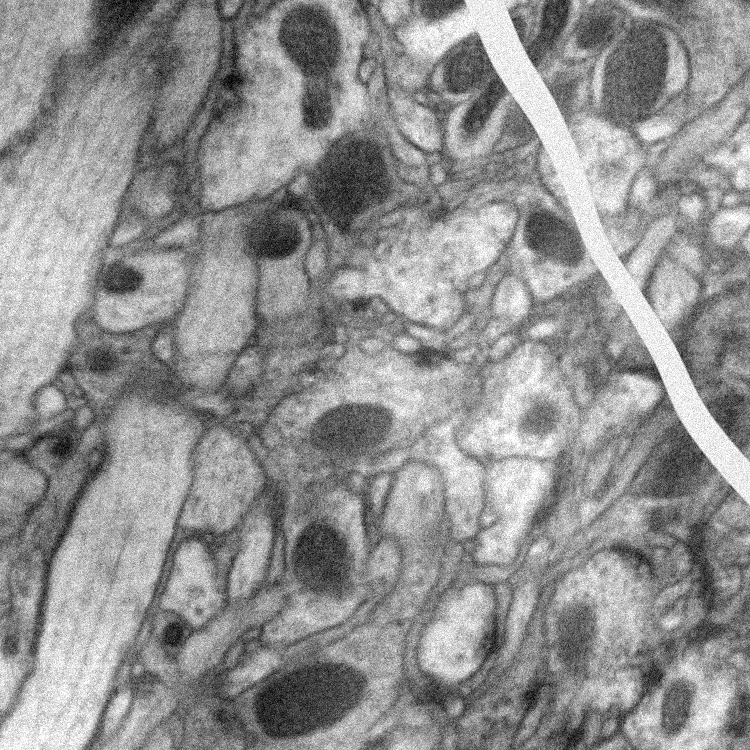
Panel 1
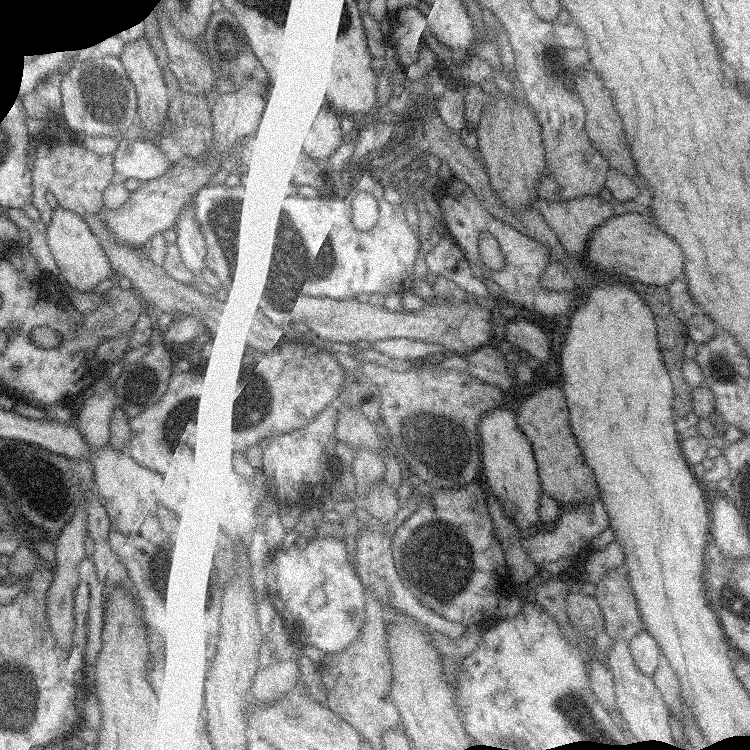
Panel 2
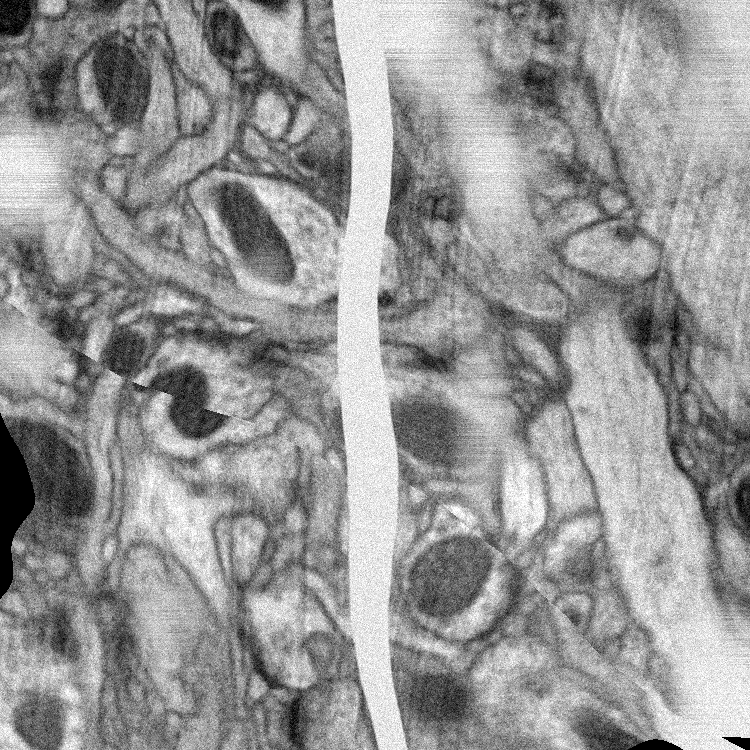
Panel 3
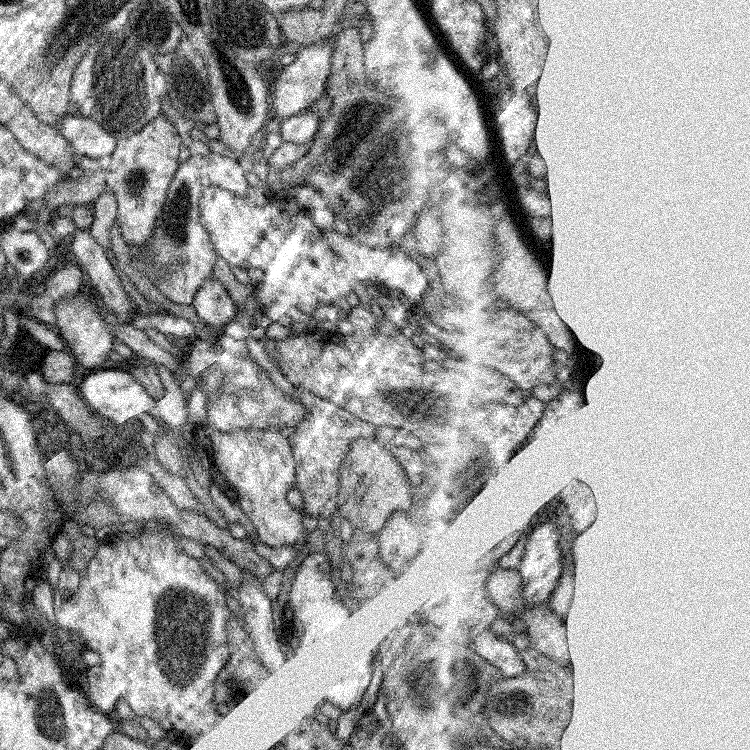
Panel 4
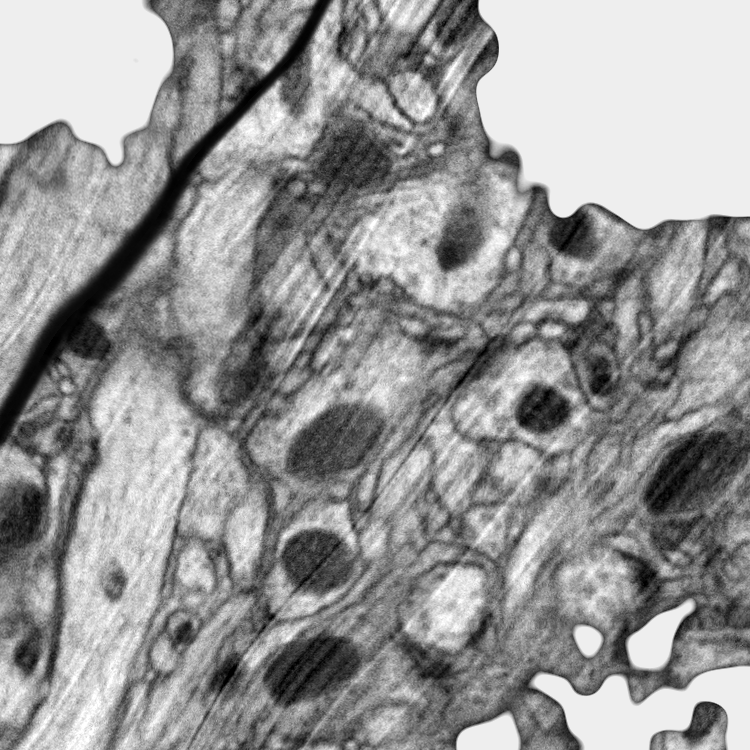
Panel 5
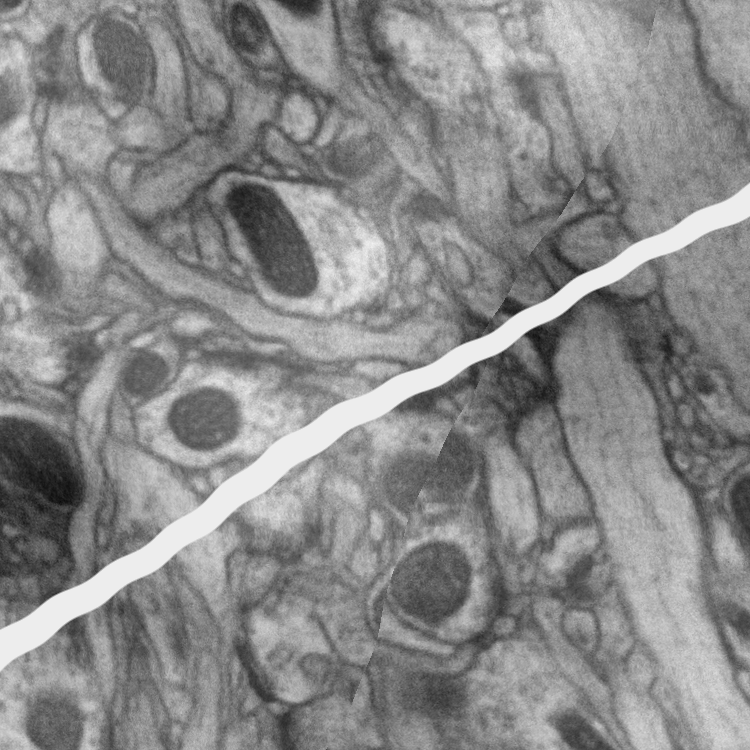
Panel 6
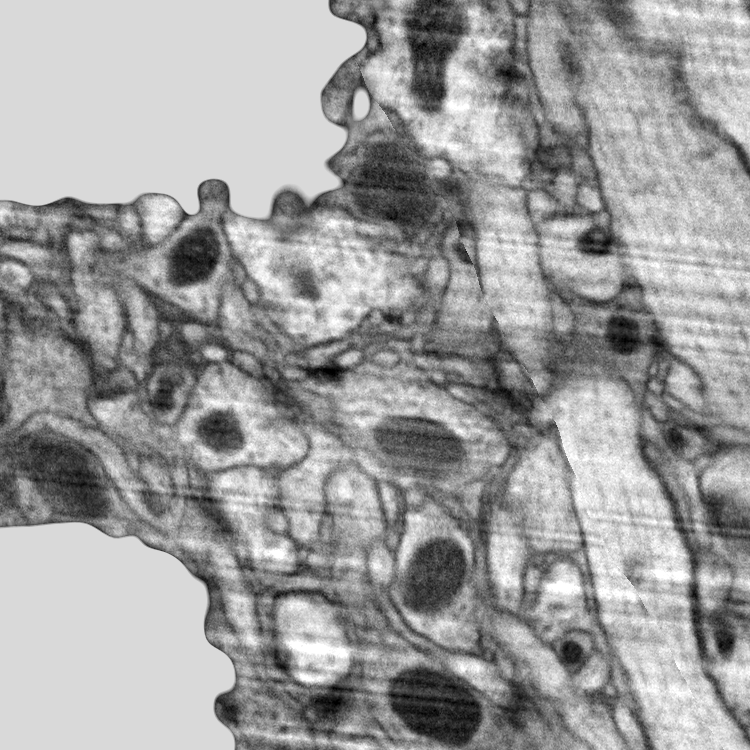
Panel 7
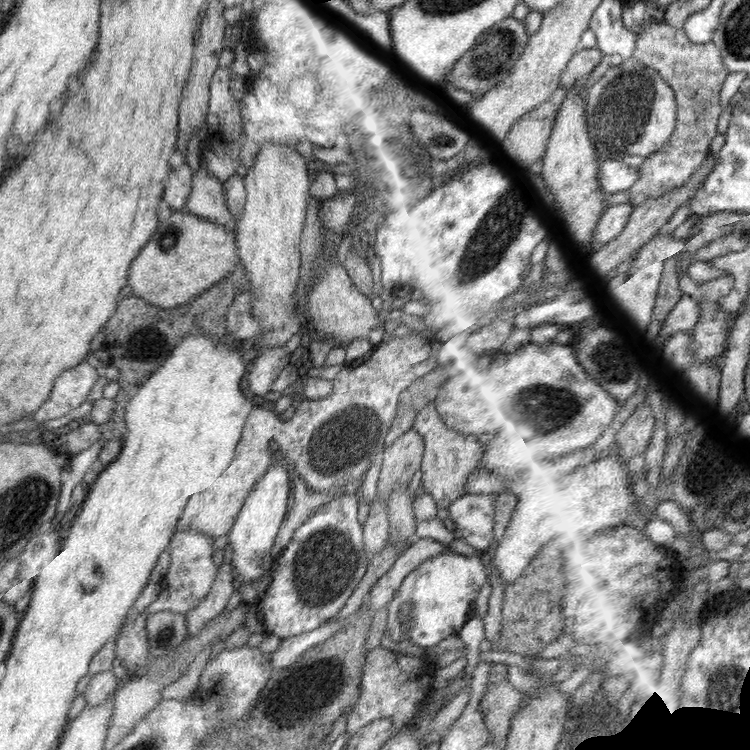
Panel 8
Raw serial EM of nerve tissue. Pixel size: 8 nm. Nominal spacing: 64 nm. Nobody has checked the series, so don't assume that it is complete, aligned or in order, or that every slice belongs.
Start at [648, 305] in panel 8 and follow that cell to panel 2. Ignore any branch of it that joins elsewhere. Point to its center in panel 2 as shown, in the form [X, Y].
[83, 264]

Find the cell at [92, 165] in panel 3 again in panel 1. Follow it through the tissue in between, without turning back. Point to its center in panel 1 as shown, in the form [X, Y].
[723, 40]

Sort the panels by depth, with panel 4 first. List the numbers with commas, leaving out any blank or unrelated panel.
4, 1, 7, 5, 8, 3, 6, 2

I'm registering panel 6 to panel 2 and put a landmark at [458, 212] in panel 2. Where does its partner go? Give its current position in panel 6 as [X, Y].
[429, 226]

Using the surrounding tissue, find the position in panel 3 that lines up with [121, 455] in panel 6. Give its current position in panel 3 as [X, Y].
[127, 456]

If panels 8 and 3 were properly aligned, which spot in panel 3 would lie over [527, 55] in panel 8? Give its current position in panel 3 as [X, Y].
[201, 34]

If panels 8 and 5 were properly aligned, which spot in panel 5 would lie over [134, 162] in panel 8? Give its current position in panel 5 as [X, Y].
[120, 209]

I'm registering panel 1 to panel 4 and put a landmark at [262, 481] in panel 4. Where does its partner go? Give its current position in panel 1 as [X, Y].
[512, 506]

